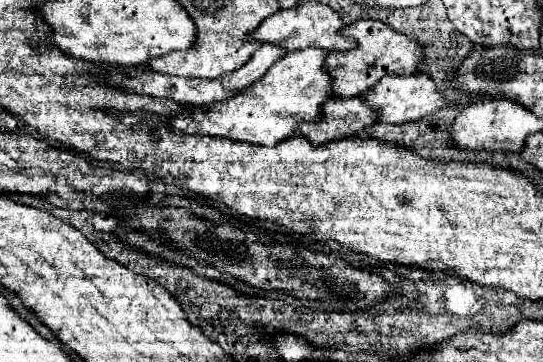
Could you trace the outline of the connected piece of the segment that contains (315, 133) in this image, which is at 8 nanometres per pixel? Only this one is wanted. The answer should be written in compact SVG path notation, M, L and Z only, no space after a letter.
M359 97L329 99L321 109L321 119L313 123L301 123L299 131L319 147L333 139L343 139L359 133L367 125L375 123L375 111L363 105Z

